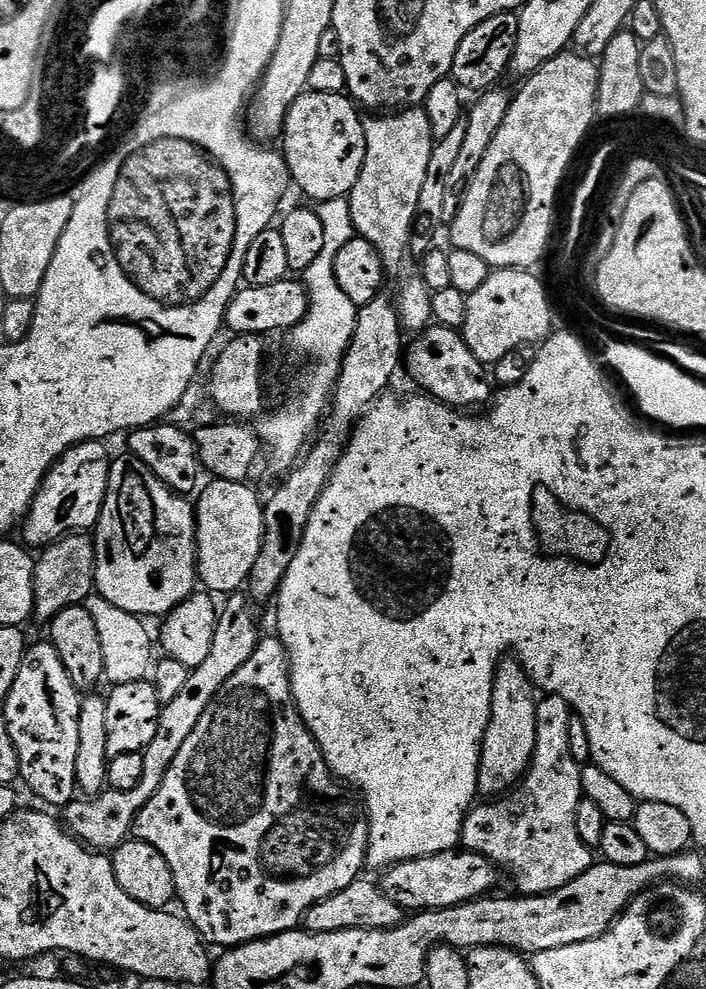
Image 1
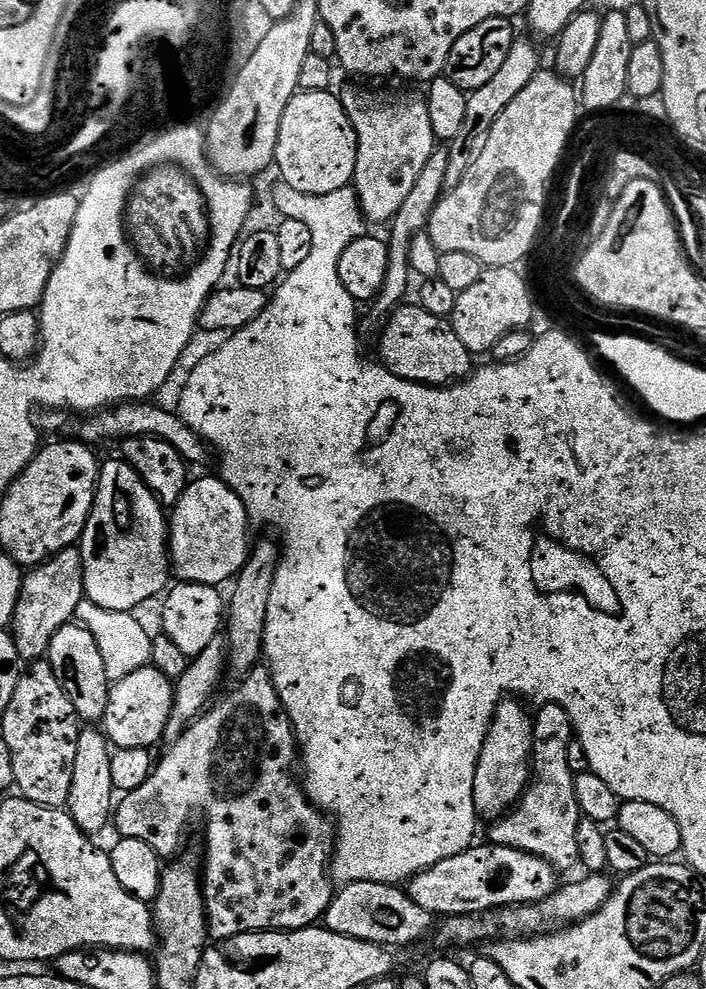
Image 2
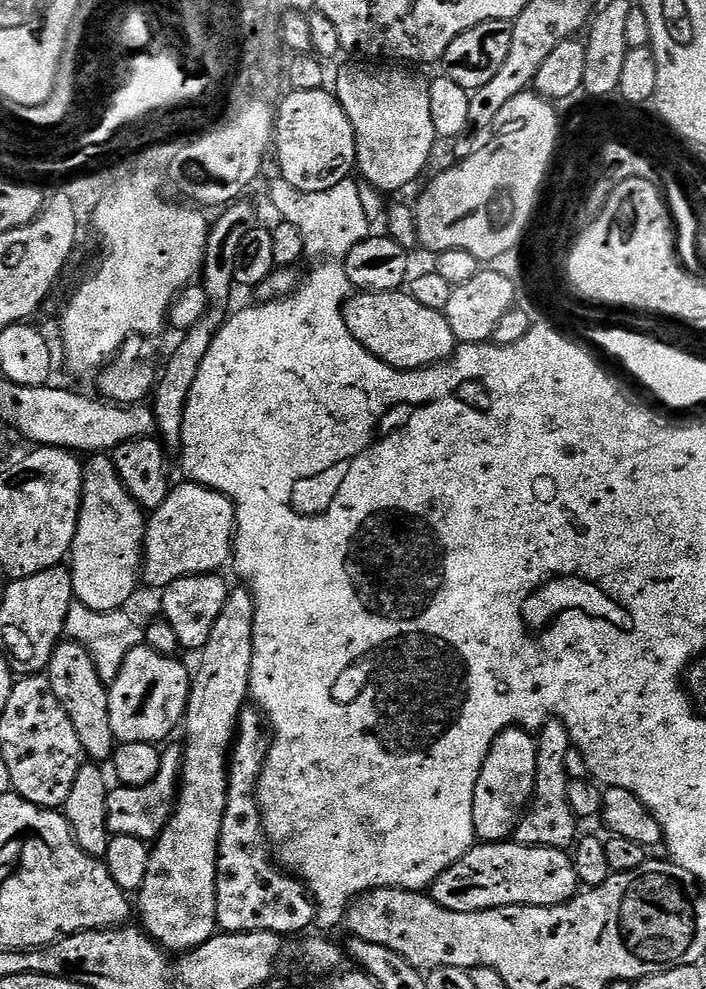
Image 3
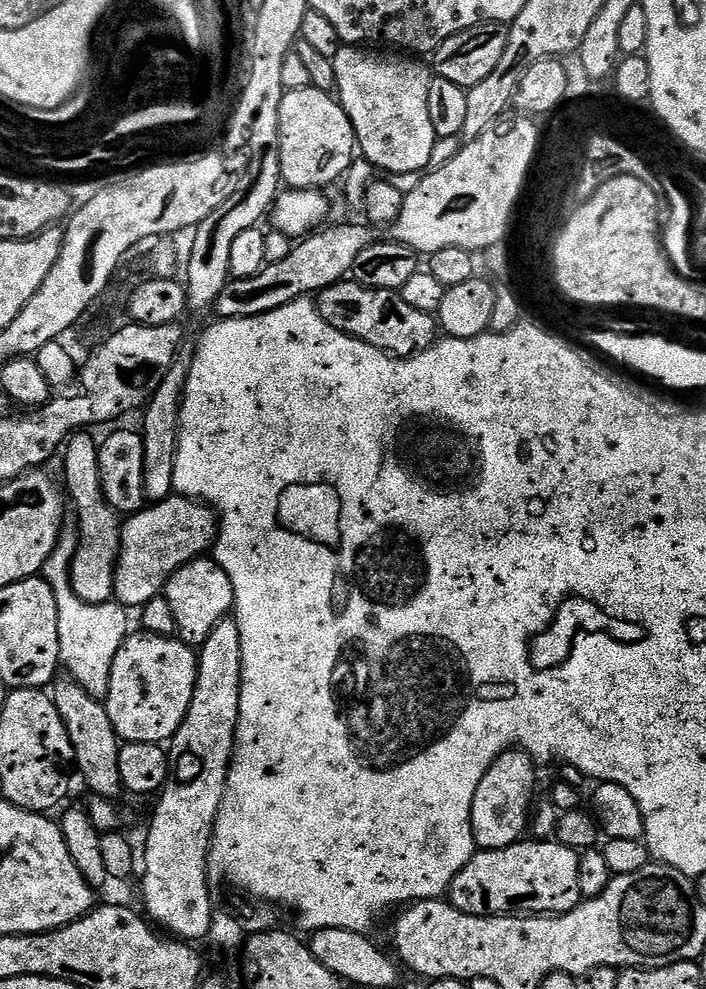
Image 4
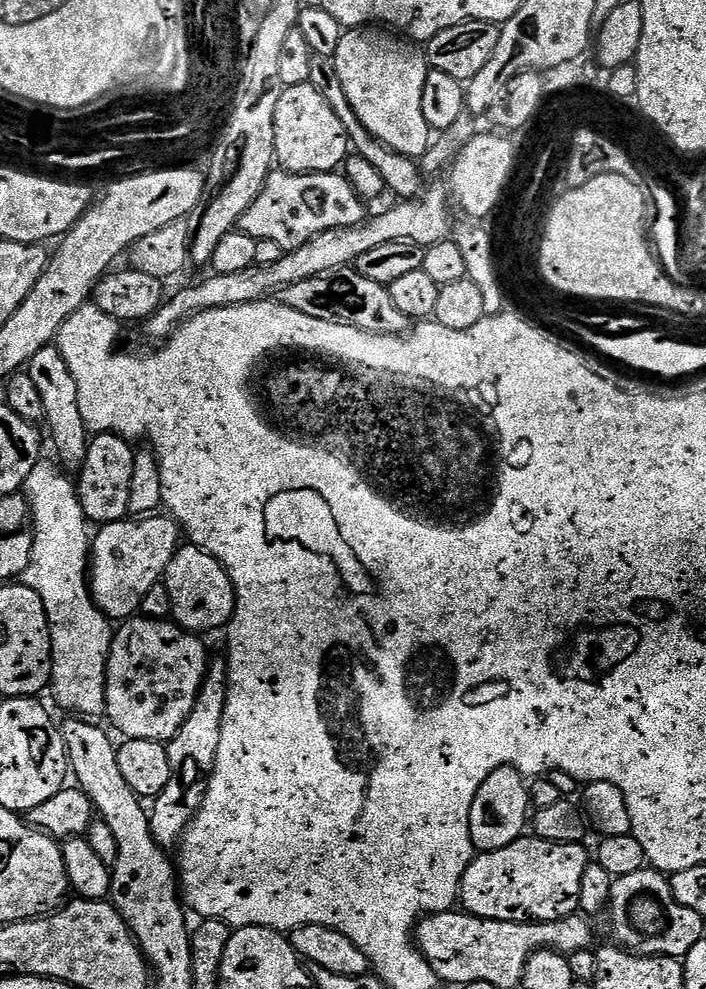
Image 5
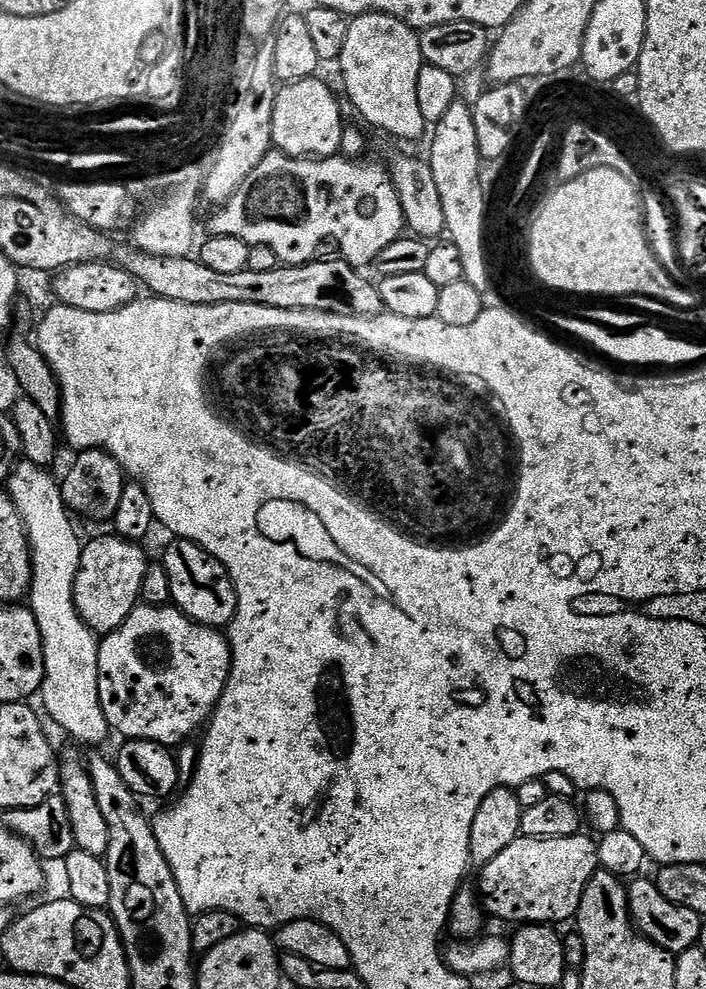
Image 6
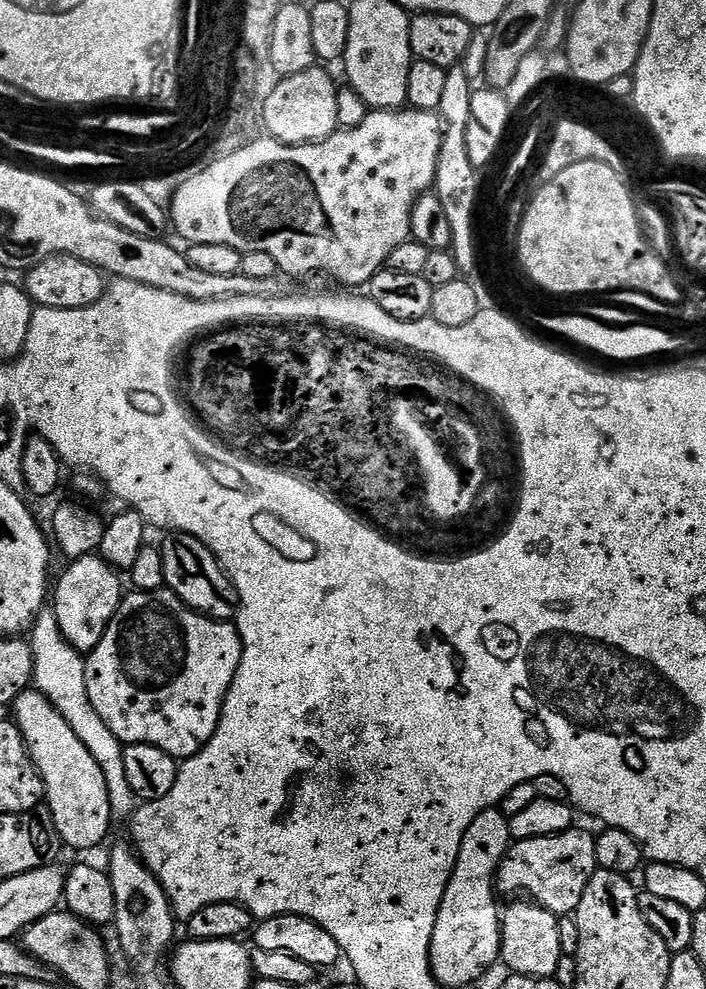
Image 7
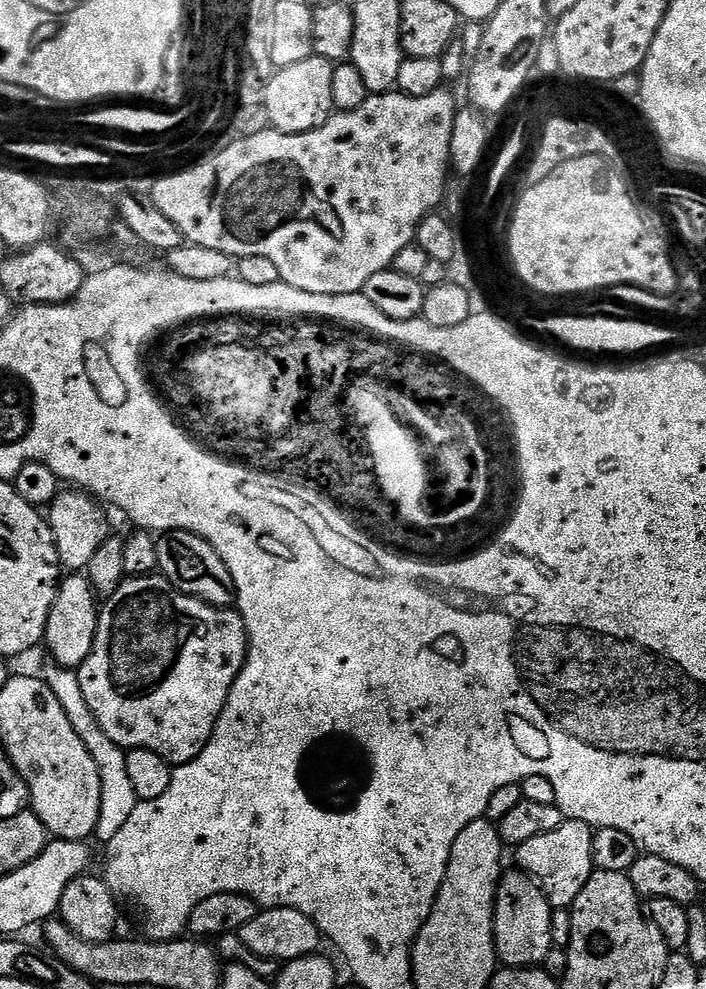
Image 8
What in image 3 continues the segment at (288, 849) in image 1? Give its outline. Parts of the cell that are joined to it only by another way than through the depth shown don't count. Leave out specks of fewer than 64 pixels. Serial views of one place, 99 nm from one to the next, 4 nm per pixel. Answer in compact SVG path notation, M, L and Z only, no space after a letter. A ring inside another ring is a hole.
M245 707L240 714L238 735L230 753L226 818L222 822L220 857L216 867L216 922L219 931L224 934L275 932L277 936L287 938L291 932L300 932L308 927L311 929L316 922L316 902L308 891L308 885L303 880L297 880L295 876L281 871L277 861L270 855L270 848L266 843L264 819L260 816L260 803L256 800L256 787L260 781L260 772L264 768L264 760L268 757L269 743L270 732L263 715L255 707ZM165 747L160 757L160 769L154 782L146 782L146 786L134 786L133 788L116 786L109 791L108 830L112 836L129 836L145 842L154 842L160 837L176 806L181 763L181 749Z

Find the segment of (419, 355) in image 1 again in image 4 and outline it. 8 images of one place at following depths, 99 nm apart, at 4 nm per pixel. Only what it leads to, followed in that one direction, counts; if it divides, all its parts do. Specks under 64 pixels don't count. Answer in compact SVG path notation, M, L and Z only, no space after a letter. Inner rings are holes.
M351 278L322 289L318 293L318 307L322 318L339 332L401 358L432 347L438 339L438 320L433 313L414 310L414 306L400 297L399 291L371 288Z

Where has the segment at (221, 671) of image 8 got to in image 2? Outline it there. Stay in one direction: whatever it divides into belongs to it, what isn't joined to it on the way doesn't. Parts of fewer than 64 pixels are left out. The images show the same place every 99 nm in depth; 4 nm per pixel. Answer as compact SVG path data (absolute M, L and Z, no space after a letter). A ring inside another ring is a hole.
M151 666L134 670L134 674L115 681L108 694L108 705L102 721L102 731L107 736L109 745L113 749L155 749L155 744L164 740L175 693L173 680Z

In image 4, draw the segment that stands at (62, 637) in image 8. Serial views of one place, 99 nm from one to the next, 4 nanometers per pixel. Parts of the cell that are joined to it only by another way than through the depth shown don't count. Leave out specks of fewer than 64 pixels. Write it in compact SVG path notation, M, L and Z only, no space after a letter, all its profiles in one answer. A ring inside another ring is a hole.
M173 494L166 500L149 503L141 512L131 513L123 521L120 529L120 556L116 560L115 599L125 609L139 610L146 602L163 593L168 580L182 565L203 557L204 552L213 547L218 535L218 517L207 504L198 500L189 500L186 496Z

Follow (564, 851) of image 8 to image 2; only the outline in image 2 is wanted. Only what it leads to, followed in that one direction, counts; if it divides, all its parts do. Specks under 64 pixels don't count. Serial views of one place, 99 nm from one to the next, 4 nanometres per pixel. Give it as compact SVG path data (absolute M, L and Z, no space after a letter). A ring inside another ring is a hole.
M491 842L477 843L438 866L430 866L407 881L408 897L433 917L475 916L518 904L533 904L550 898L558 887L558 869L550 862L529 852L498 846Z

